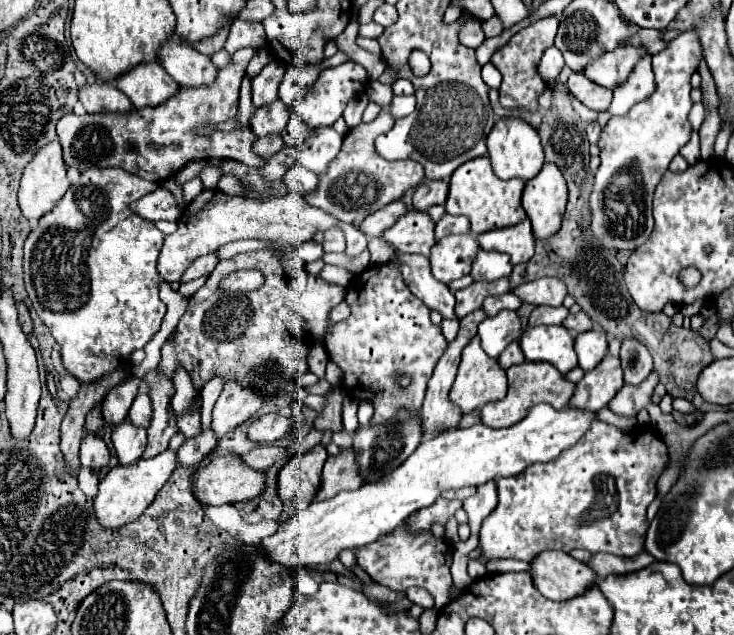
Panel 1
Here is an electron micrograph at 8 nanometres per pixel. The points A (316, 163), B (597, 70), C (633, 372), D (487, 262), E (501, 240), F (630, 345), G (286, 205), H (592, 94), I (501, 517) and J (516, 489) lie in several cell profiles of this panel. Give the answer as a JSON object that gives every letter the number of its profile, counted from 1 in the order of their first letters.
{"A":1,"B":2,"C":3,"D":4,"E":5,"F":3,"G":6,"H":7,"I":8,"J":8}

